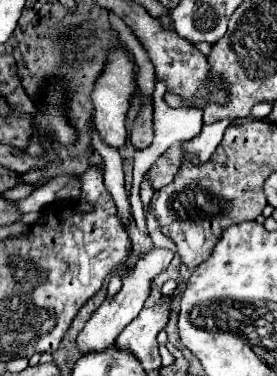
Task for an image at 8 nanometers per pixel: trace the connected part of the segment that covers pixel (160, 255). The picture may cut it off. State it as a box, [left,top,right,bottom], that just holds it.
[76,248,174,356]

